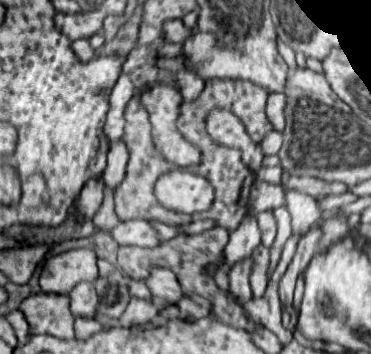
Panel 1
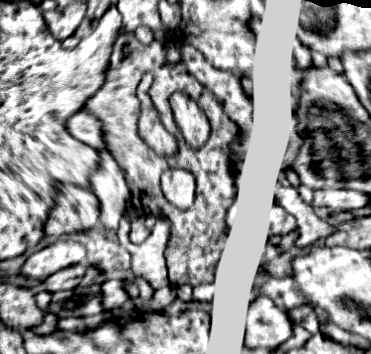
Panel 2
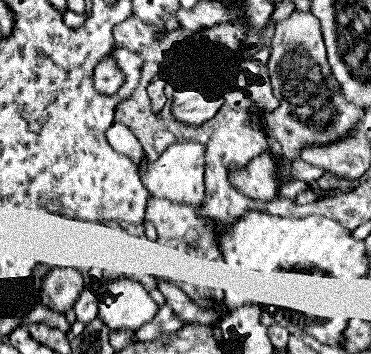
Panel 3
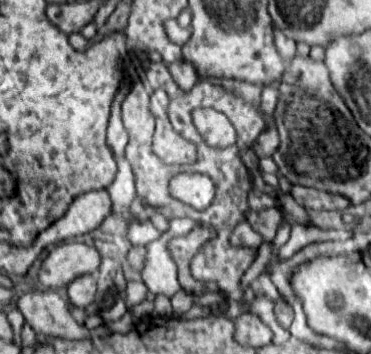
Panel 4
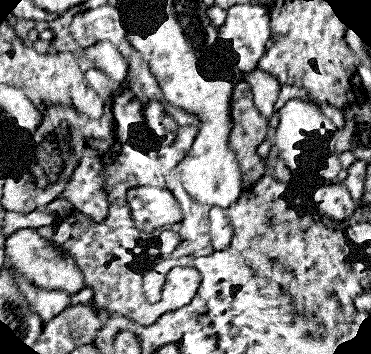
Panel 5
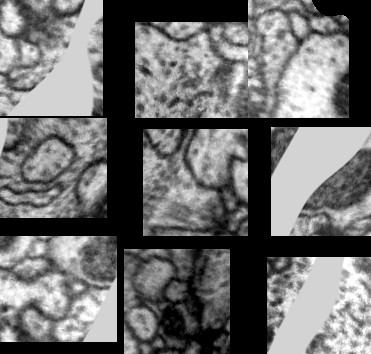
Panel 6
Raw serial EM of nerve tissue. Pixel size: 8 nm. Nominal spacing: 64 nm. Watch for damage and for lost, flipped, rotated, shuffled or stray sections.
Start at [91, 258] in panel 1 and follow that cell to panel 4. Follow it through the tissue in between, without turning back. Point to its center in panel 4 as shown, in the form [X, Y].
[64, 264]

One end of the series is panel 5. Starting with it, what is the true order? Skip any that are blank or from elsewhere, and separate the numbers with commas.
5, 3, 6, 2, 4, 1

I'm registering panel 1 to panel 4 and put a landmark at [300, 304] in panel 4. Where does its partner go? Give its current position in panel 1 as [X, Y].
[297, 306]

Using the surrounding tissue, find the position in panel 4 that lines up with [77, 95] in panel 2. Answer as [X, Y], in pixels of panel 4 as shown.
[105, 107]

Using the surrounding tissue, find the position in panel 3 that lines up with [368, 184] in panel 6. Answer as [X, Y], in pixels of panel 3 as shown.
[319, 138]

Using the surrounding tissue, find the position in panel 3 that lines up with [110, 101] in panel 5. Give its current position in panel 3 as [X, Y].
[295, 160]

